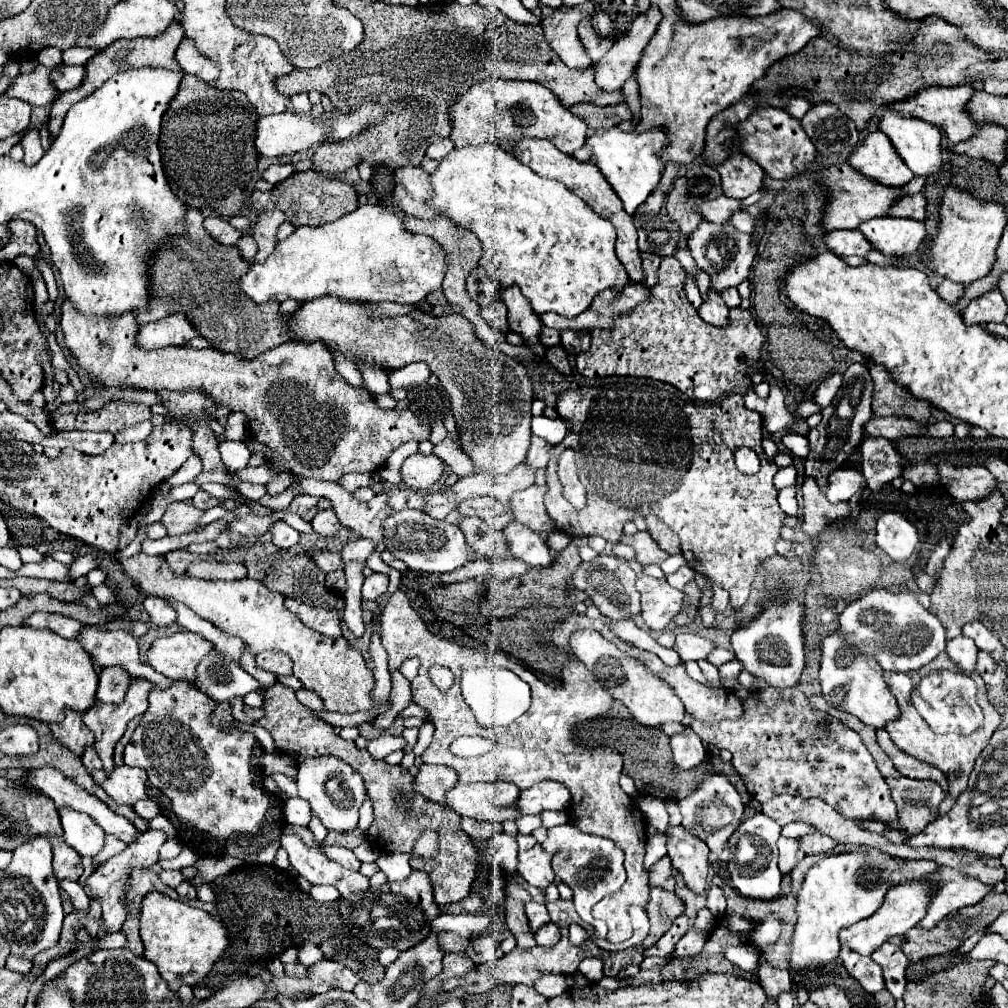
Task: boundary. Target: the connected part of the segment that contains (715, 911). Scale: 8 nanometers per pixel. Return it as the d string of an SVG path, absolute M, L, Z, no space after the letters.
M711 886L709 892L707 892L707 908L711 910L711 914L715 918L721 918L723 912L725 912L725 908L727 908L725 896L723 896L723 892L719 892L717 886Z

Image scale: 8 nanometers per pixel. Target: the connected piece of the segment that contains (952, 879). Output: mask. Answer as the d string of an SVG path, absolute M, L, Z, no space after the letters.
M939 868L939 872L935 872L933 878L939 878L943 886L935 894L925 920L917 924L919 928L925 930L935 928L935 924L941 918L945 918L951 912L957 912L963 906L979 904L993 890L991 884L983 884L957 868Z

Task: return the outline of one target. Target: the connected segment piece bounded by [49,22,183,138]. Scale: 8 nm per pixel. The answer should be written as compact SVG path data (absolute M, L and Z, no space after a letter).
M179 22L171 24L169 30L157 38L133 38L133 40L117 40L113 44L109 44L105 50L97 52L87 64L85 64L85 78L81 82L81 86L69 90L69 92L61 92L59 98L53 102L51 106L51 114L49 114L49 132L51 138L57 138L63 118L69 112L69 108L73 104L77 104L79 100L87 98L89 94L93 94L97 88L101 88L111 76L115 76L121 70L131 70L131 68L143 68L143 66L153 66L153 68L165 68L171 72L181 72L179 64L175 62L175 48L179 46L179 42L183 40L183 28Z

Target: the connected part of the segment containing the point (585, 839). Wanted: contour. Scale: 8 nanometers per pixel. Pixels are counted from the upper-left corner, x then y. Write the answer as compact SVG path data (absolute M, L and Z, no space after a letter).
M563 824L563 826L555 826L555 828L547 830L545 850L553 856L553 860L551 860L553 872L573 890L573 906L575 906L577 914L581 916L581 920L591 928L591 936L589 936L591 942L595 942L603 950L617 952L617 950L625 950L625 948L631 948L631 946L639 944L647 936L649 924L647 924L647 916L643 914L643 920L641 918L635 920L635 924L633 924L633 936L629 940L625 940L621 944L615 944L615 946L609 946L605 942L603 922L595 922L595 918L591 916L593 904L597 904L603 896L607 896L609 892L619 890L625 884L623 852L613 844L613 840L603 838L603 836L585 834L585 832L579 832L575 826Z

